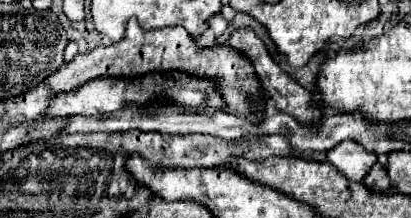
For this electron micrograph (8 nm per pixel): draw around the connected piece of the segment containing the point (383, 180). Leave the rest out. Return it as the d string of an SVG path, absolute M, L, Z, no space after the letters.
M375 163L369 173L363 179L365 187L369 187L371 191L387 191L389 189L389 179L385 177L385 169L381 163Z

